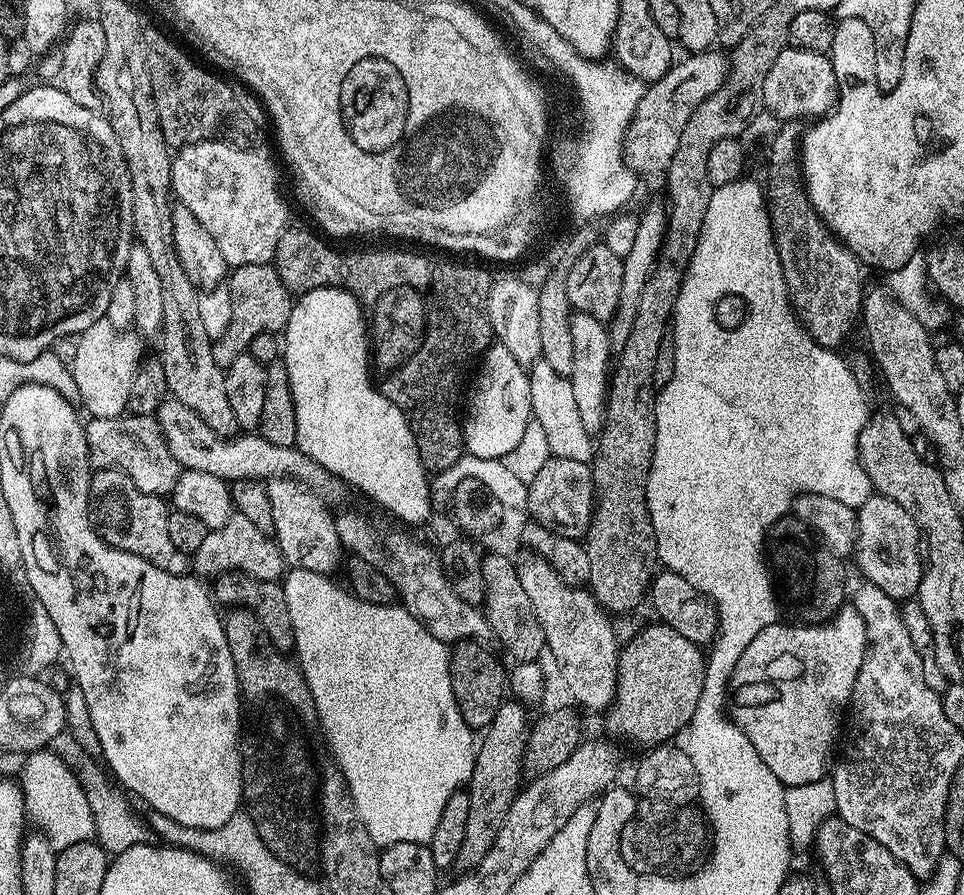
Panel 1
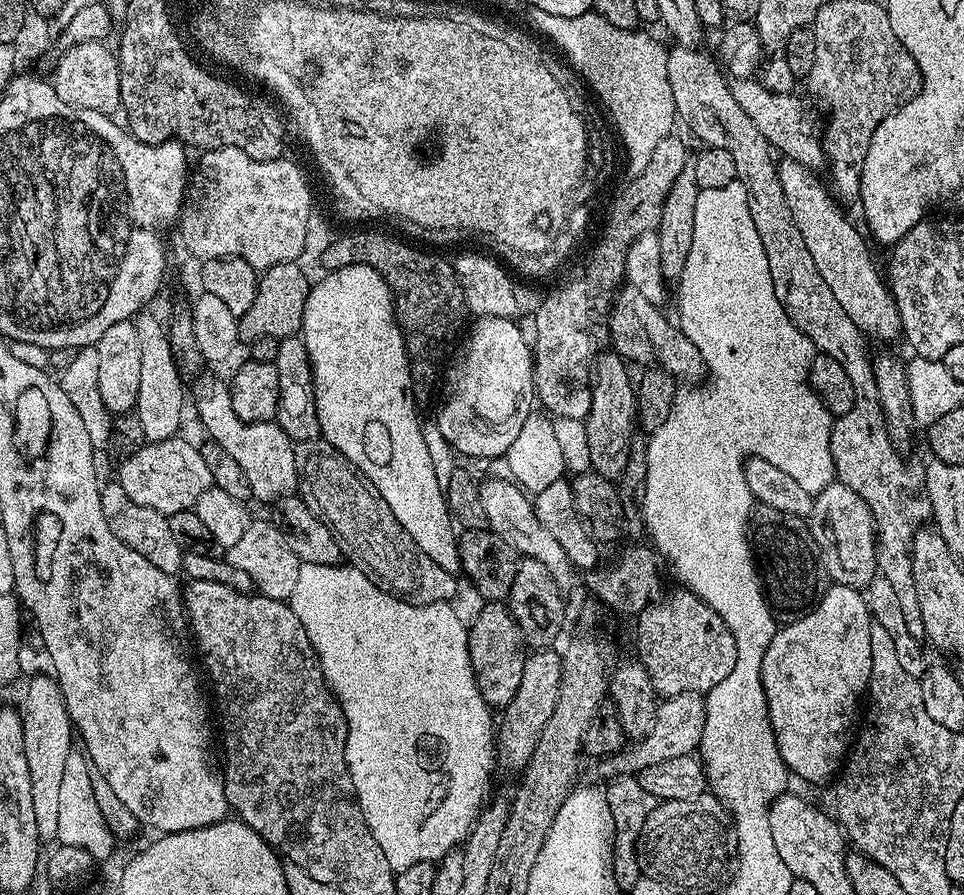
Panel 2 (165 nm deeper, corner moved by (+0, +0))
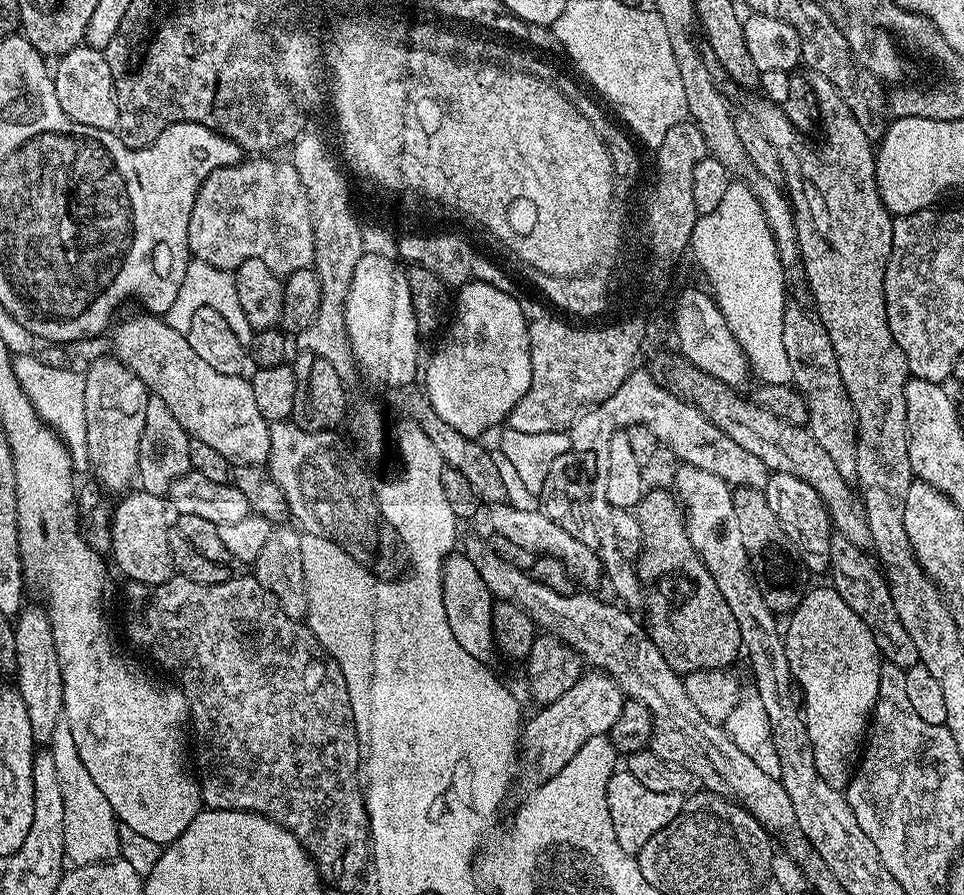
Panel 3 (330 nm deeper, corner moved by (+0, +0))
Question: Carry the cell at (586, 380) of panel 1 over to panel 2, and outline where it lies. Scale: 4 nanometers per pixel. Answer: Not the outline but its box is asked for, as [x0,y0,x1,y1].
[584,350,638,482]

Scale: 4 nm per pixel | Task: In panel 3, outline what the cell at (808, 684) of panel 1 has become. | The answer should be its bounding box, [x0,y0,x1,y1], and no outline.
[783,588,882,792]

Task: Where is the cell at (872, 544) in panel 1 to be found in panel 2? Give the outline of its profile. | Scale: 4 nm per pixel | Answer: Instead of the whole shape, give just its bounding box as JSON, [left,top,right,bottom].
[810,482,878,590]

